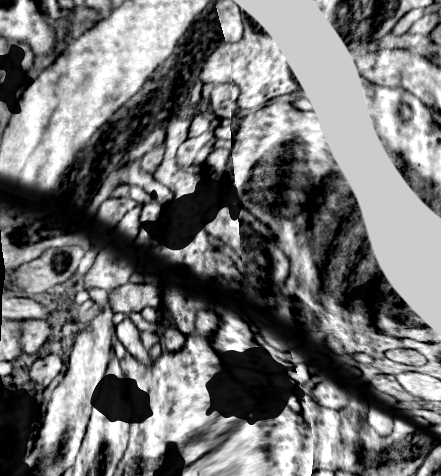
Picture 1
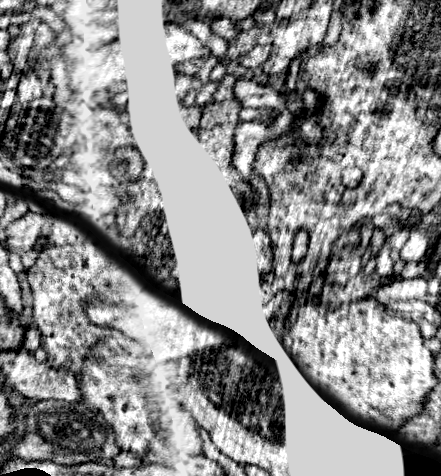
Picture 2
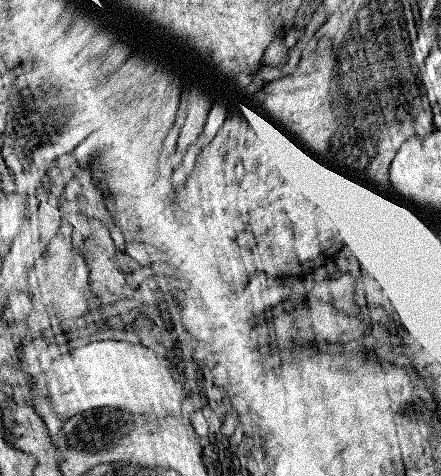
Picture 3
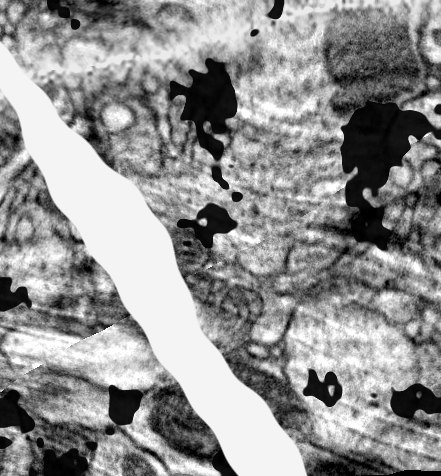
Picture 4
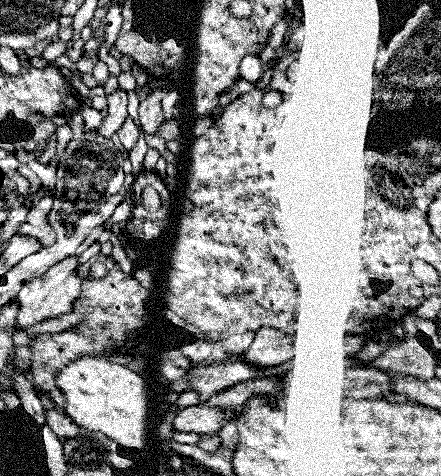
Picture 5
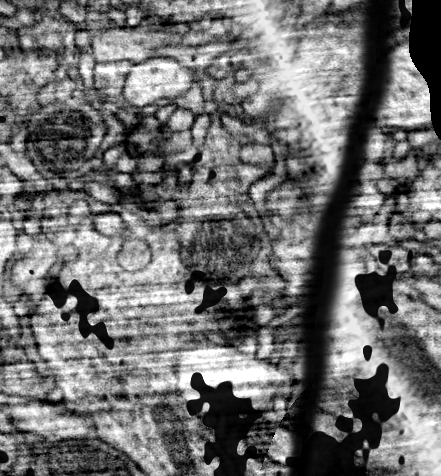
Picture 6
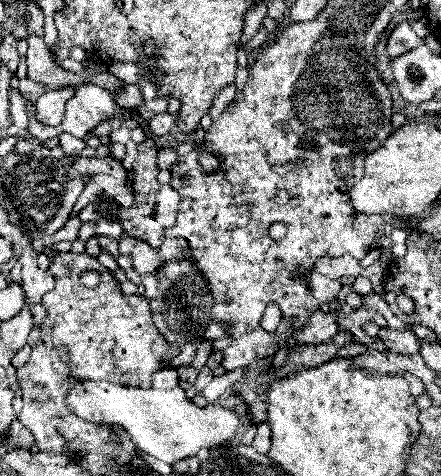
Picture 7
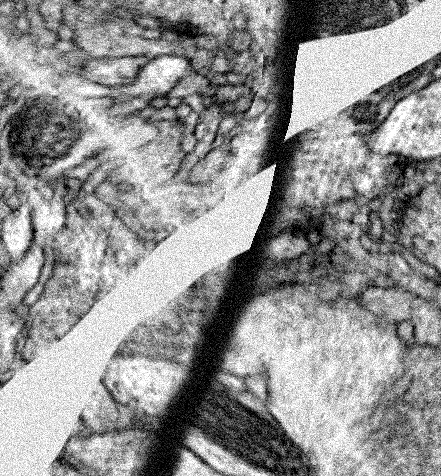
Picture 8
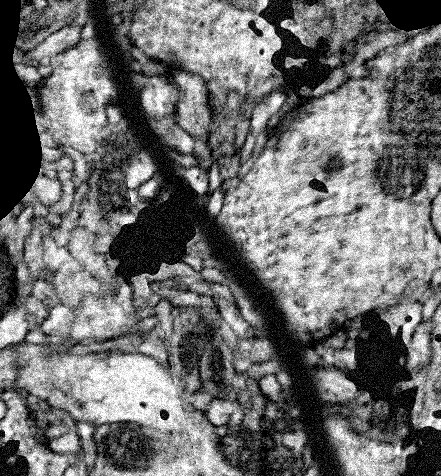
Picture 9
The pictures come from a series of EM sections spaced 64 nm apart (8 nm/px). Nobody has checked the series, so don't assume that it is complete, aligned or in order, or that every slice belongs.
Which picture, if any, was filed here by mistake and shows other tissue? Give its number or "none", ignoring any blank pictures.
1

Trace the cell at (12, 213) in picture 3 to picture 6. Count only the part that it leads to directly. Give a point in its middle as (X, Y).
(6, 186)

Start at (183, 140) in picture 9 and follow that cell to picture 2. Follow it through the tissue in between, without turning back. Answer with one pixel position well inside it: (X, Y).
(255, 57)

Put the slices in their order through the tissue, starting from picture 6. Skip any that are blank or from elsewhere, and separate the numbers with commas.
6, 2, 7, 8, 4, 5, 3, 9

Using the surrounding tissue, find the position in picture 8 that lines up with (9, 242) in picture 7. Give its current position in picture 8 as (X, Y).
(13, 173)

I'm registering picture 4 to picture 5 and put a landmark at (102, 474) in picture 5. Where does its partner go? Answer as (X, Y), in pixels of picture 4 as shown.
(75, 409)

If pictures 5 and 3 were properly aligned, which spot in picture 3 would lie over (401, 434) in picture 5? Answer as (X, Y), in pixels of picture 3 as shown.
(318, 385)

